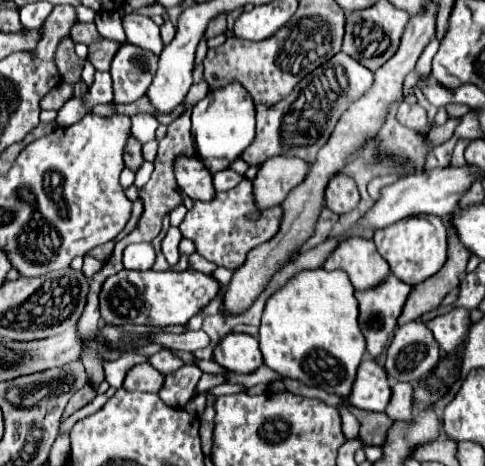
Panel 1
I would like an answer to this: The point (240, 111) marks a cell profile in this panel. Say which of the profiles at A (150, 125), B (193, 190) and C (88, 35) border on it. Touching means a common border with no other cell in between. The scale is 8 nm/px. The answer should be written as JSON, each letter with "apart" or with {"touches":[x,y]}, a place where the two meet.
{"A":"apart","B":{"touches":[204,165]},"C":"apart"}

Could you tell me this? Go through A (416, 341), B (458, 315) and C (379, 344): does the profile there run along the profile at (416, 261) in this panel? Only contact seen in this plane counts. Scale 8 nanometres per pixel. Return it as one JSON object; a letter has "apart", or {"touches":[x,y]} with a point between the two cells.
{"A":"apart","B":"apart","C":{"touches":[400,279]}}

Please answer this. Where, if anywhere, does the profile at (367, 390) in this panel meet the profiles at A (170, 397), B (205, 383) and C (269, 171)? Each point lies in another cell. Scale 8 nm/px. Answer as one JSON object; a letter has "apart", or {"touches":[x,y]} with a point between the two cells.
{"A":"apart","B":"apart","C":"apart"}

